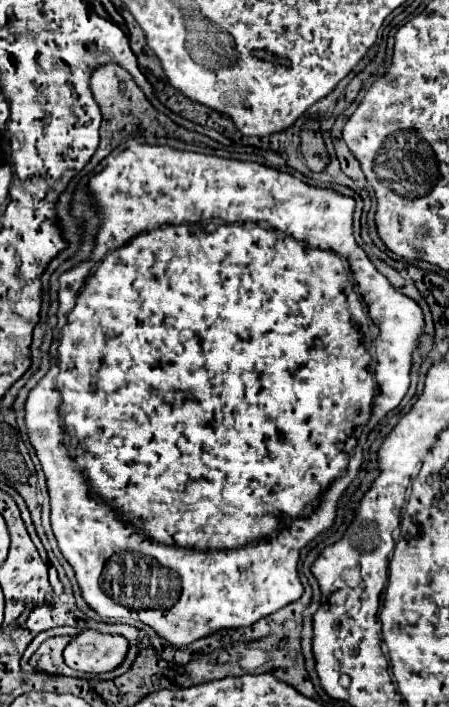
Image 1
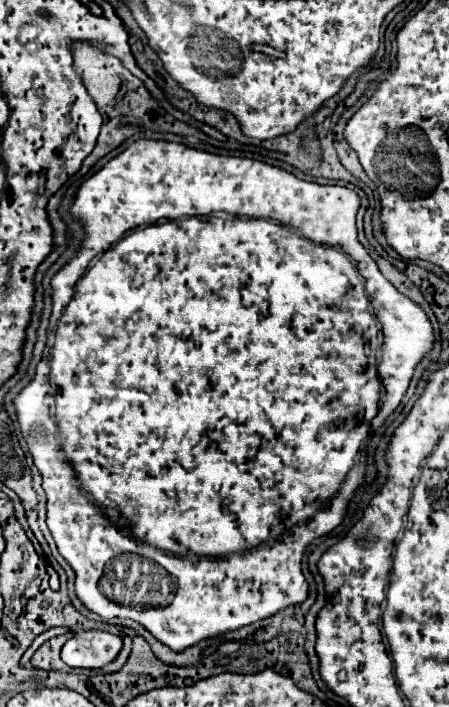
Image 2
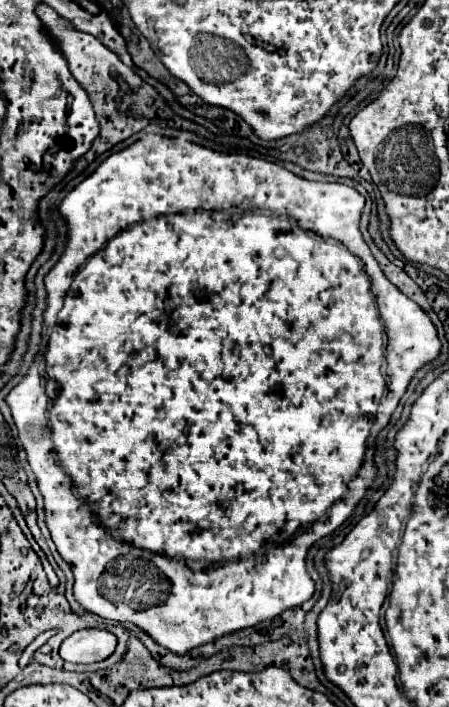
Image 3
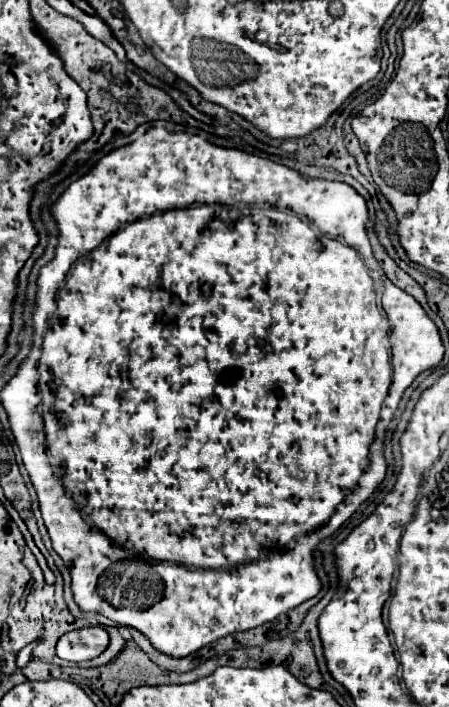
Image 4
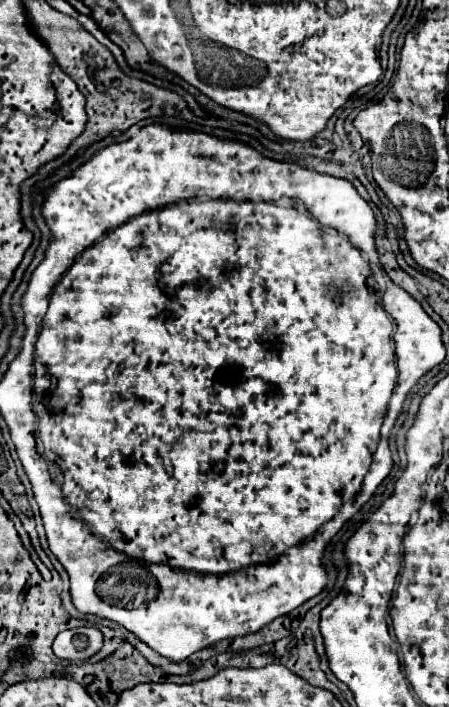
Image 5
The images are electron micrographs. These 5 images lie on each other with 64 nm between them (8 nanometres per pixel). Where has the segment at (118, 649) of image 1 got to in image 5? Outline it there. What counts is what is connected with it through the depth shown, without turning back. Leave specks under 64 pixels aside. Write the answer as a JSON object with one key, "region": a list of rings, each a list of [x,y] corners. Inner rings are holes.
{"region":[[[72,628],[64,630],[54,640],[54,654],[62,660],[88,660],[100,652],[104,636],[98,628]]]}

